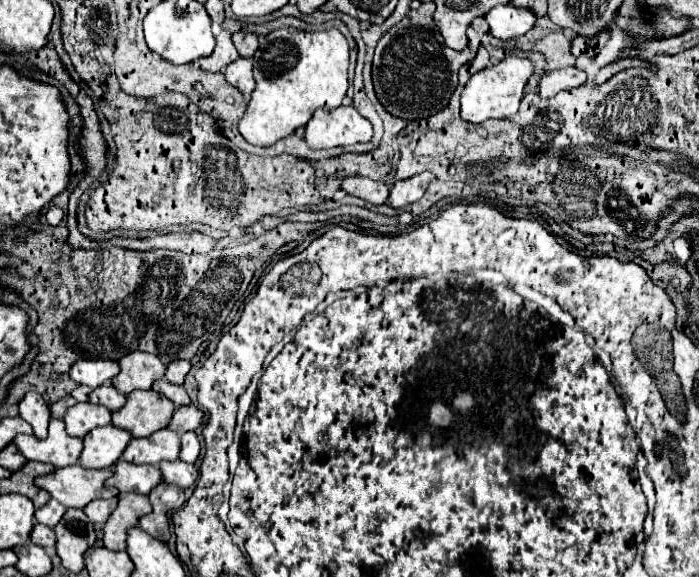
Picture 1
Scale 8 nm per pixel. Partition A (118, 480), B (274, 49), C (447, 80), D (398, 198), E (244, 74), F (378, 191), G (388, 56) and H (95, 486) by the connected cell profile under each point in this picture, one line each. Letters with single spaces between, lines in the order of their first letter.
A
B
C G
D
E
F
H

